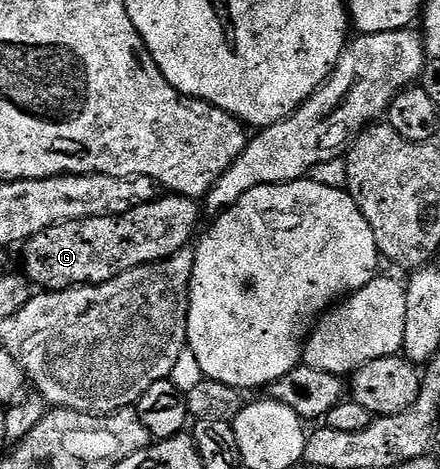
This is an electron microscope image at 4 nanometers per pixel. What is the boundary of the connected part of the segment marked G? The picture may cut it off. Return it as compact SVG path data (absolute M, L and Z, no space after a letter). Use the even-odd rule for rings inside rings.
M167 193L164 196L164 199L155 199L152 203L143 203L140 207L133 208L128 215L112 213L98 215L92 219L74 219L68 223L58 223L37 233L22 244L22 274L36 288L43 291L64 291L72 285L104 283L129 269L159 263L162 259L171 259L192 242L191 234L194 233L195 226L199 223L200 204L194 199L188 199L186 195Z

